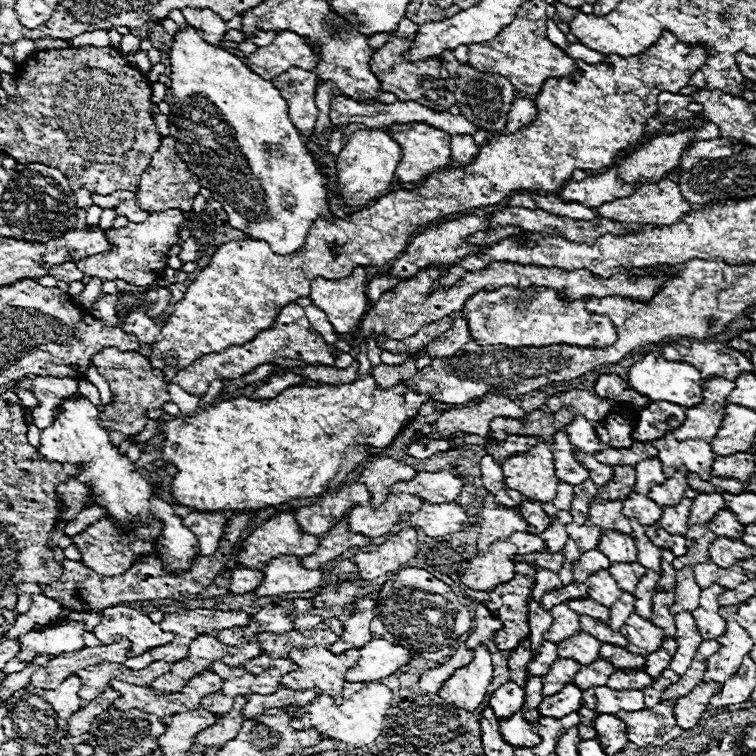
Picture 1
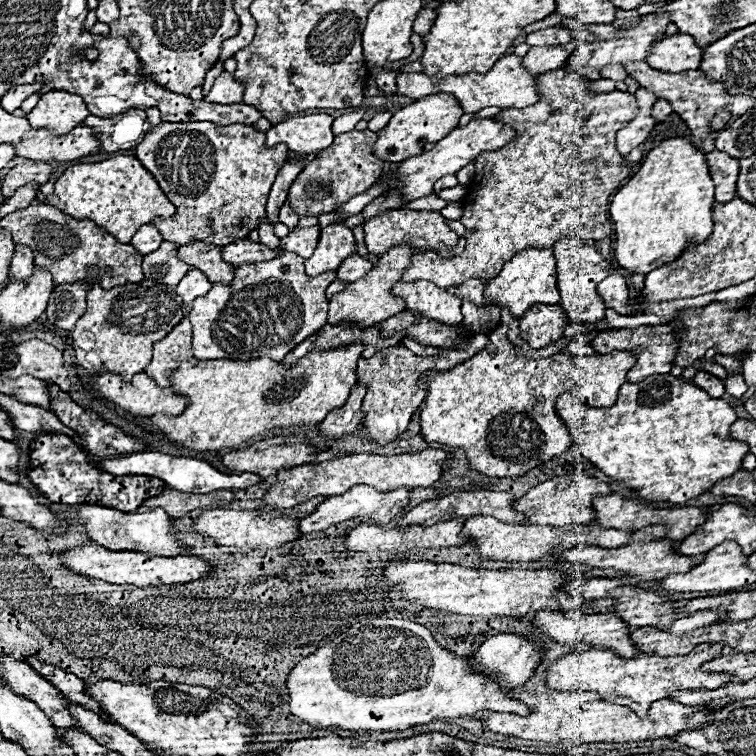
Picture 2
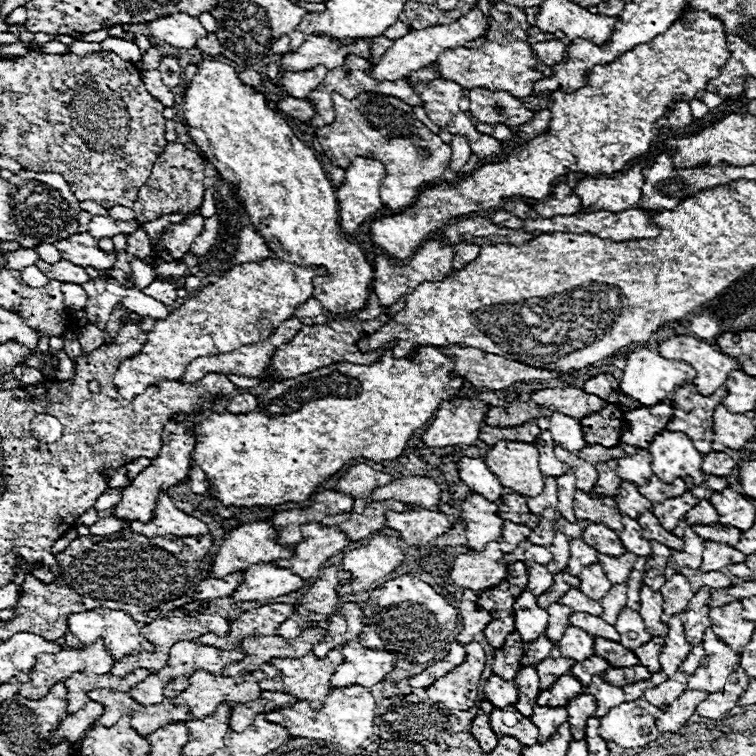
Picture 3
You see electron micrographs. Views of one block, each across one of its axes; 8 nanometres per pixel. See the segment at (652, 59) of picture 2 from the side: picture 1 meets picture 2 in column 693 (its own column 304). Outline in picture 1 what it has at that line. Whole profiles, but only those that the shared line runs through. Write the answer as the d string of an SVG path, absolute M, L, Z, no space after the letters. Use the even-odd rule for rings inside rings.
M280 32L274 42L258 52L248 54L250 70L258 72L264 80L272 80L290 68L312 70L320 62L320 52L314 52L310 42L296 32Z

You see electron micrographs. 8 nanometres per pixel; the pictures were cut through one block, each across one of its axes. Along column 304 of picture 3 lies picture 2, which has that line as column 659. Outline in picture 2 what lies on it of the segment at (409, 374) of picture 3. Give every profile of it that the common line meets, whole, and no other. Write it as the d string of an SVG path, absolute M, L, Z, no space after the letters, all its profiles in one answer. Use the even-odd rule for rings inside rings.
M672 374L648 376L638 384L626 382L620 388L614 406L610 408L586 406L578 402L572 394L558 396L554 408L566 424L572 444L578 448L578 452L594 466L598 466L604 474L636 490L638 496L648 502L662 500L680 504L690 498L696 498L710 490L718 480L738 472L742 458L748 454L746 444L734 442L728 436L730 424L734 424L734 420L738 418L732 406L722 398L710 398L698 386L686 384Z

